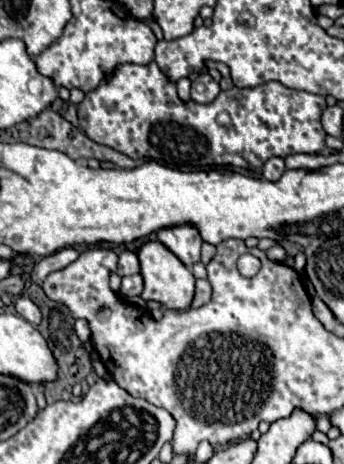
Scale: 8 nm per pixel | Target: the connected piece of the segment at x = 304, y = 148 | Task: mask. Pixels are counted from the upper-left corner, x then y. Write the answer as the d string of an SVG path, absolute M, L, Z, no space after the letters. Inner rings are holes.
M152 61L148 65L128 63L116 67L112 77L104 79L100 87L88 93L78 105L78 121L90 139L100 145L108 145L132 159L154 159L160 165L180 171L198 171L220 165L256 171L262 169L268 157L288 157L294 153L326 153L326 133L320 121L320 113L324 107L326 99L322 95L290 89L280 85L278 81L268 81L252 89L232 87L230 91L222 91L220 97L216 97L216 101L208 105L200 105L194 101L182 103L176 93L176 85L170 83ZM222 111L230 113L230 125L222 127L216 123L216 115Z

